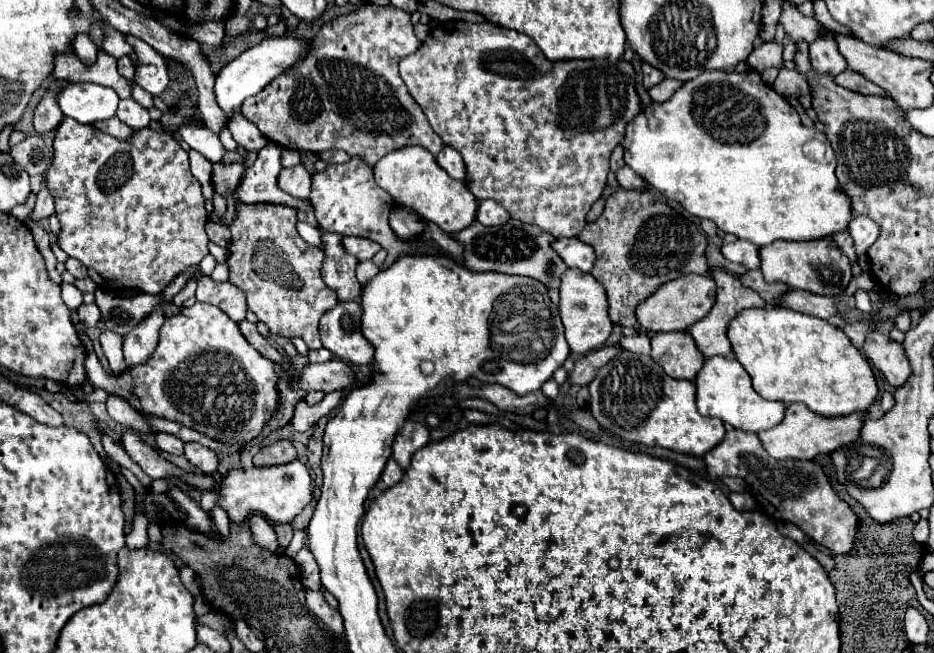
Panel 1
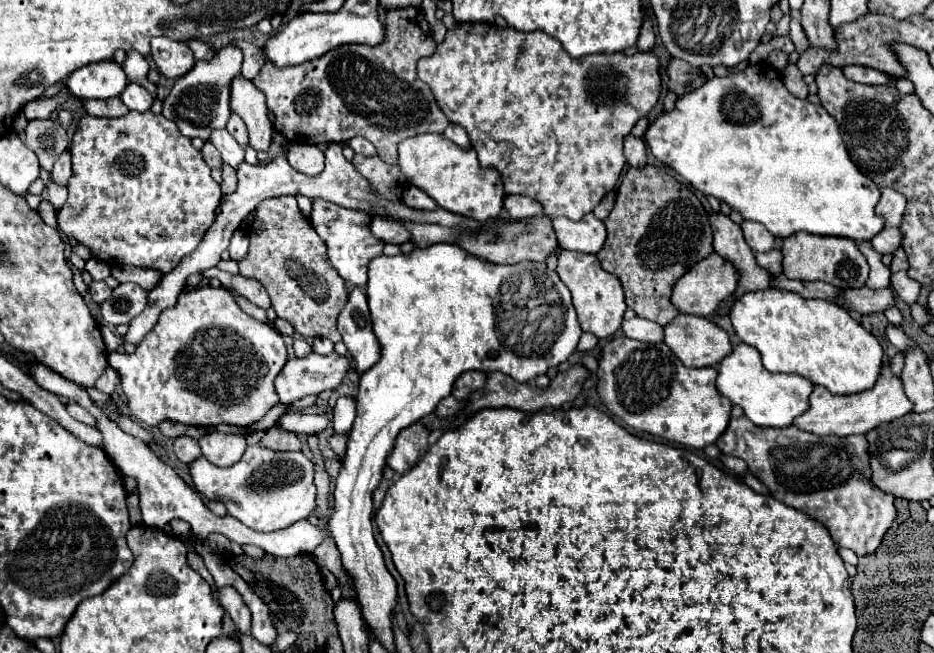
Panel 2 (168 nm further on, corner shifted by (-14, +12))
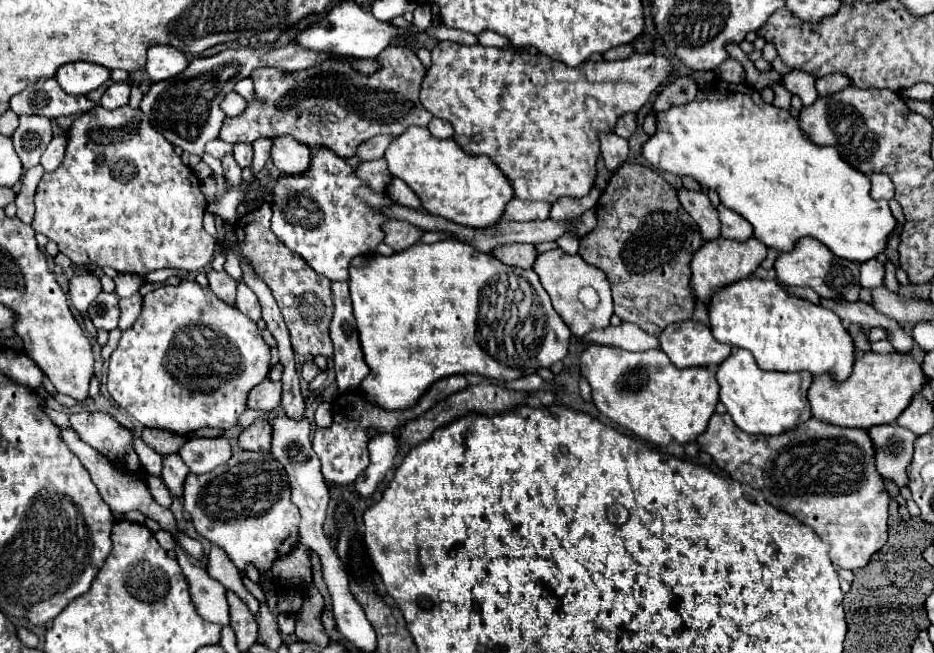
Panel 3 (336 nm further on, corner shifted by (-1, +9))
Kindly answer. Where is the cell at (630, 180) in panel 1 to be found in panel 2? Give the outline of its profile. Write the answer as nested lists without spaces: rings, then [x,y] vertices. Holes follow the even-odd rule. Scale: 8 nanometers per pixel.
[[[635,135],[625,137],[625,159],[629,167],[643,167],[647,165],[647,151],[643,139]]]

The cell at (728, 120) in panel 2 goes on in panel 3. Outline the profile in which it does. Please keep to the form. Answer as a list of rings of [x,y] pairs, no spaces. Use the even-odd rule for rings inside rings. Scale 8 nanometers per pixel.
[[[720,82],[716,84],[708,84],[706,88],[700,88],[698,90],[698,96],[692,100],[692,102],[686,102],[686,104],[680,104],[680,106],[672,106],[664,112],[658,112],[656,114],[656,132],[648,138],[648,142],[642,146],[642,156],[646,158],[646,162],[654,168],[654,170],[664,170],[664,172],[670,172],[674,176],[690,176],[694,178],[702,188],[706,190],[716,190],[718,196],[720,196],[720,202],[738,212],[740,216],[744,216],[752,226],[754,226],[754,236],[766,244],[768,248],[774,248],[778,252],[788,252],[794,248],[794,242],[802,236],[812,236],[816,240],[820,240],[824,246],[828,246],[838,258],[846,258],[846,260],[852,260],[852,262],[866,262],[870,258],[876,258],[876,254],[880,254],[884,248],[886,248],[886,240],[888,240],[888,234],[894,230],[896,226],[896,220],[888,208],[888,202],[886,200],[872,200],[870,198],[870,180],[866,174],[854,170],[850,164],[846,164],[838,150],[834,146],[816,146],[812,140],[804,138],[800,128],[798,128],[798,120],[792,118],[792,114],[784,108],[776,108],[774,104],[766,104],[760,96],[758,90],[754,90],[752,86],[744,84],[744,92],[740,92],[738,88],[734,86],[722,86]]]

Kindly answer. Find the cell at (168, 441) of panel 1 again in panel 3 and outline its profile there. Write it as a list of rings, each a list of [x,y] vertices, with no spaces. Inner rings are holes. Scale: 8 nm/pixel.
[[[168,454],[164,456],[164,462],[162,462],[162,478],[166,482],[166,486],[170,488],[170,492],[174,496],[180,496],[182,494],[182,484],[188,476],[188,468],[186,464],[182,464],[182,456],[178,454]]]

